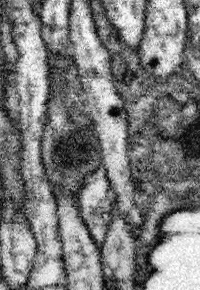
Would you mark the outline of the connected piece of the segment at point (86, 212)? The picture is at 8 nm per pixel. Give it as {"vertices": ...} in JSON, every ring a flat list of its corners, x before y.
{"vertices":[[104,164,89,173,78,193,80,216,88,226,92,240,101,251,111,222,114,200,110,193,110,180,106,176]]}

